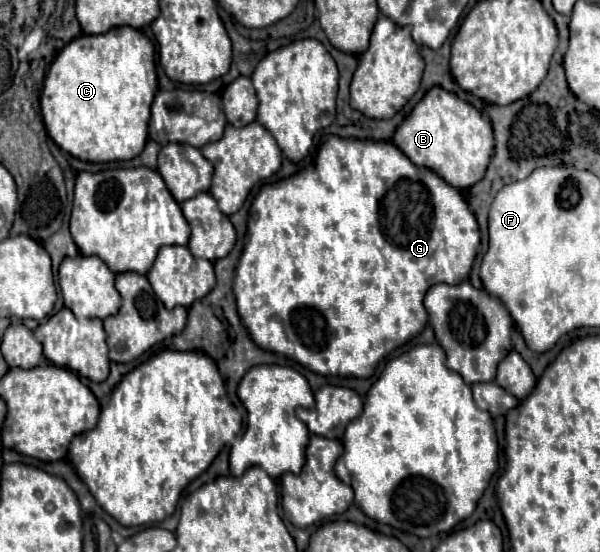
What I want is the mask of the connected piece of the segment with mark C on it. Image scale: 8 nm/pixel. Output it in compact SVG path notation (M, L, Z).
M132 27L110 29L104 35L82 35L70 41L50 65L42 89L42 119L52 141L76 159L90 163L128 161L142 153L148 139L148 121L154 95L158 91L154 47Z

